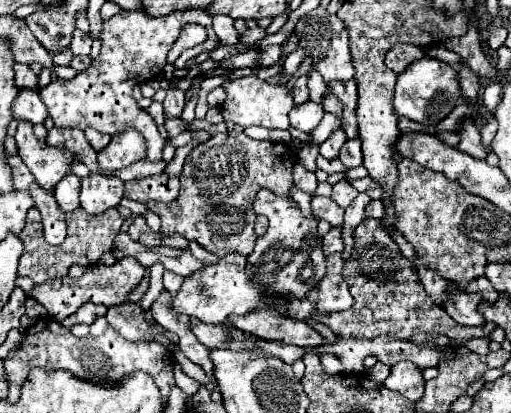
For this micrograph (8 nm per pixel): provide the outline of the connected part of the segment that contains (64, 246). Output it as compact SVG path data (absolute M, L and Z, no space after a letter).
M31 208L26 216L26 225L21 232L21 240L24 243L24 253L18 265L18 275L20 277L30 277L36 285L44 283L46 279L58 279L66 277L70 265L96 265L100 259L100 253L112 251L114 237L120 231L124 219L116 209L106 209L102 215L88 215L82 209L66 213L66 223L68 223L68 235L60 245L52 247L46 243L42 235L41 215L38 209Z

